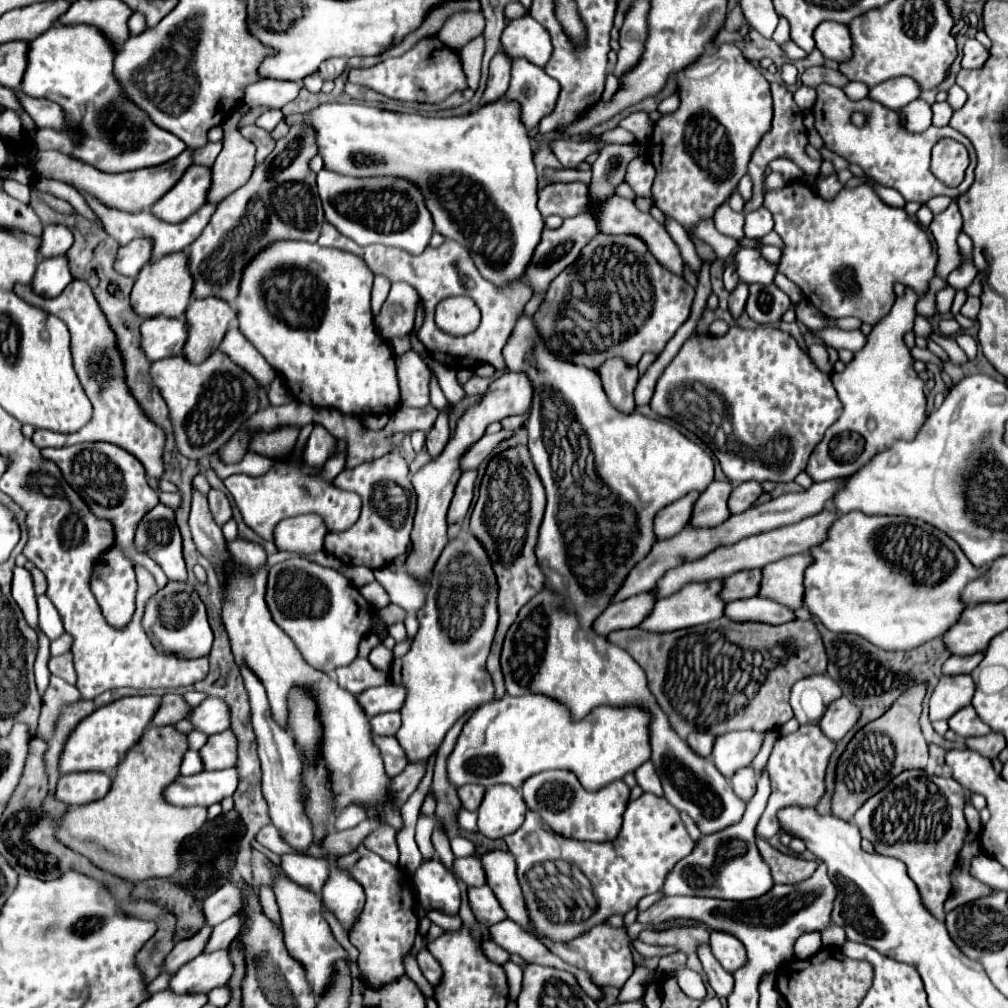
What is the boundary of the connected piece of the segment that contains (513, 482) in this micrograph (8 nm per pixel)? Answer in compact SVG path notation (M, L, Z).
M526 446L510 448L490 460L486 474L482 478L482 484L480 484L478 502L470 516L470 530L474 536L480 538L480 542L488 550L494 564L496 578L498 578L498 586L500 586L500 592L498 592L500 624L494 636L492 652L488 656L488 672L494 680L496 698L502 698L506 694L504 678L500 670L500 650L502 650L504 634L516 620L518 610L532 598L532 594L538 594L544 586L544 574L538 568L538 560L534 556L534 546L538 540L544 506L546 506L544 486L534 470L534 464L530 460L530 452Z

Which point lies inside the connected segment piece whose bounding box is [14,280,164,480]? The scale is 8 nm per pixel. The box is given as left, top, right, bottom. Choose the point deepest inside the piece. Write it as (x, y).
(117, 418)

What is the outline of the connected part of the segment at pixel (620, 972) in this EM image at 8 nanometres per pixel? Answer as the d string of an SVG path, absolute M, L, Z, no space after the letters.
M608 922L594 926L592 930L586 930L584 936L576 936L570 942L552 942L544 936L534 934L552 954L560 956L566 964L572 964L580 970L586 970L592 978L592 982L596 982L596 986L614 986L614 988L622 988L624 982L630 978L632 970L634 970L634 958L632 958L632 942L626 934L626 928L614 928Z

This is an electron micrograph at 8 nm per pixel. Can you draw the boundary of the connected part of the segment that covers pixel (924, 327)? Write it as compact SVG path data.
M916 316L916 320L914 320L914 334L922 336L922 338L928 338L930 332L932 332L930 322L924 316Z

